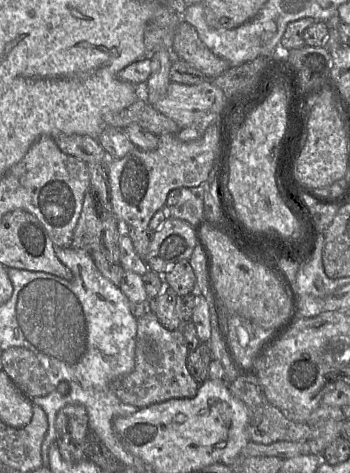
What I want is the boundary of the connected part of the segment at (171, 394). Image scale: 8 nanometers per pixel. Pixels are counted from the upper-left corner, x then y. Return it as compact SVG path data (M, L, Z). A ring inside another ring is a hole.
M149 311L137 319L135 365L131 373L111 382L111 390L124 404L145 408L170 399L194 398L199 383L187 368L189 351L181 330L168 330L161 325L156 315Z

